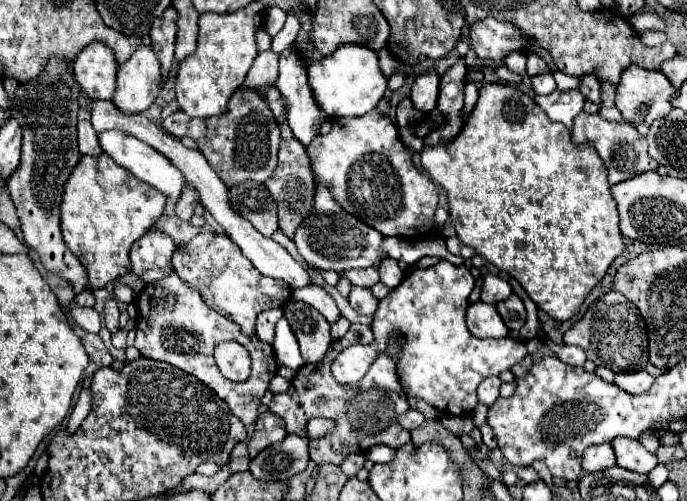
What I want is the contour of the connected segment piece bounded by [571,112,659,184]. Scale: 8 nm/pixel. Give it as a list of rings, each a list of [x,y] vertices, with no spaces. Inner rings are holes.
[[[581,112],[575,118],[573,130],[571,130],[571,140],[575,144],[585,144],[587,142],[587,144],[591,144],[599,152],[599,156],[605,162],[607,172],[609,172],[609,184],[623,182],[627,178],[633,178],[637,174],[647,172],[647,170],[657,170],[657,166],[659,166],[647,154],[647,140],[635,130],[633,124],[627,124],[627,122],[611,122],[611,120],[605,120],[599,114],[585,114],[585,112]]]

